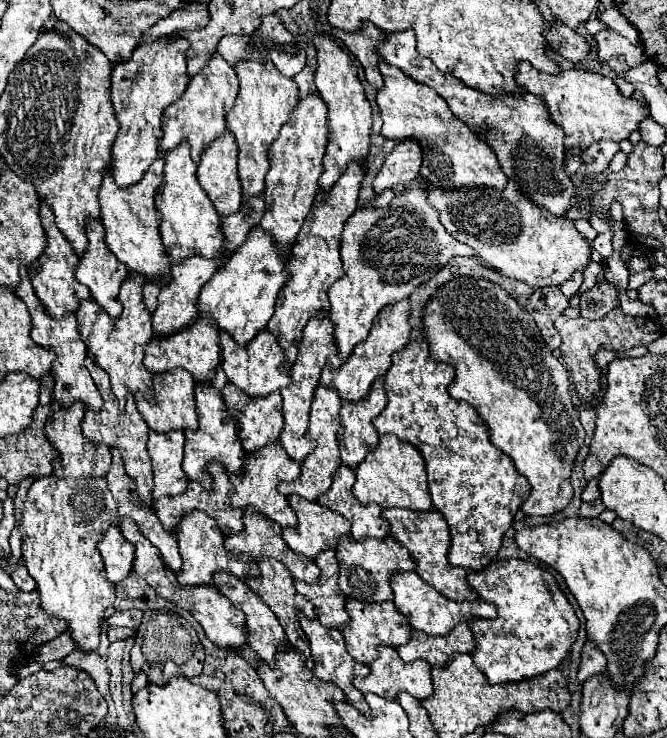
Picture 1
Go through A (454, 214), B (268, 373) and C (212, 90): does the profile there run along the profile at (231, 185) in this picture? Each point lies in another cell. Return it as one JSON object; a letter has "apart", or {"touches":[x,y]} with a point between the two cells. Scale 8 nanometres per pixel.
{"A":"apart","B":"apart","C":{"touches":[210,145]}}

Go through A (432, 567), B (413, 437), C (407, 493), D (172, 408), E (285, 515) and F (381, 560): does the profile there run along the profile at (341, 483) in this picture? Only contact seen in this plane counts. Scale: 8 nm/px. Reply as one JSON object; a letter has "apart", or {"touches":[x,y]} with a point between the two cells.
{"A":{"touches":[387,521]},"B":"apart","C":{"touches":[358,499]},"D":"apart","E":"apart","F":{"touches":[369,537]}}

